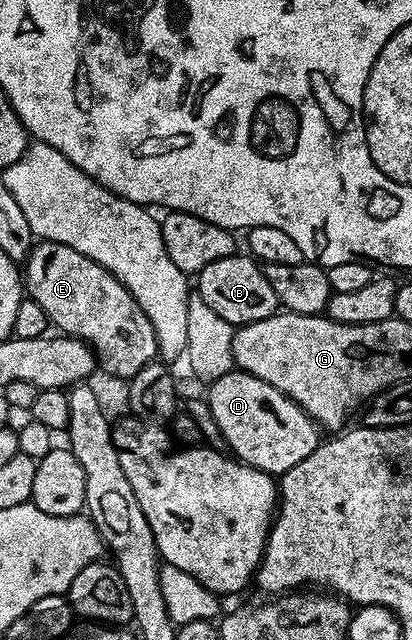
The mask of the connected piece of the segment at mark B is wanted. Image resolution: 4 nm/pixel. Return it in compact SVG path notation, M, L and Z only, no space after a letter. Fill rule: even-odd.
M244 253L222 257L222 261L206 265L206 269L195 276L194 287L206 304L231 325L262 321L277 314L280 307L278 297L274 297L274 288L266 281L263 266Z

